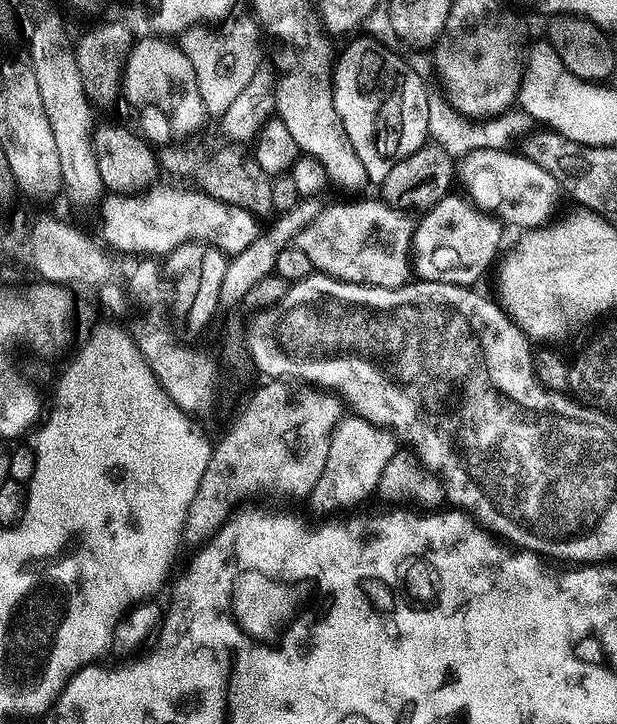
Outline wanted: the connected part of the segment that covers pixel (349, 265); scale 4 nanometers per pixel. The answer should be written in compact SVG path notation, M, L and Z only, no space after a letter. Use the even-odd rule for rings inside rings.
M380 198L334 204L330 208L323 207L318 218L300 232L295 247L306 250L317 273L346 280L349 284L401 288L414 276L412 220L409 213L391 208Z

